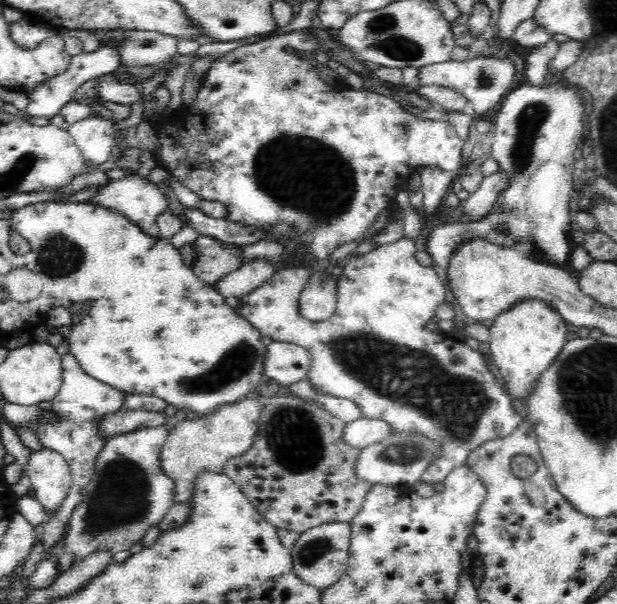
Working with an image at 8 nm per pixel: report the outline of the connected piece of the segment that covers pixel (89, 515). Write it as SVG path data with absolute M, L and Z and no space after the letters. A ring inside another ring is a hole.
M164 425L148 427L107 437L95 460L94 472L85 486L82 500L74 507L67 522L66 534L61 538L64 552L74 554L74 564L86 559L92 552L108 550L114 554L129 550L142 541L150 526L157 526L166 516L168 508L176 504L174 480L166 476L160 467L160 452L169 433Z

